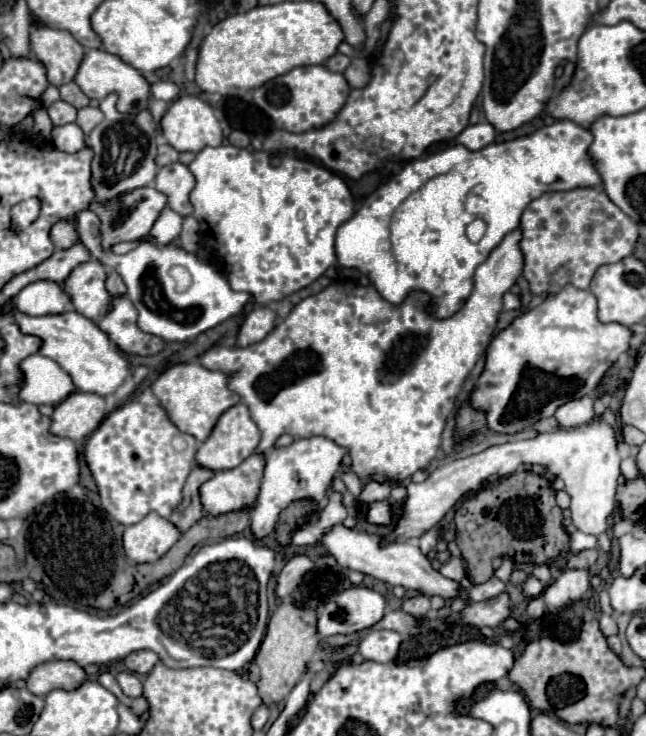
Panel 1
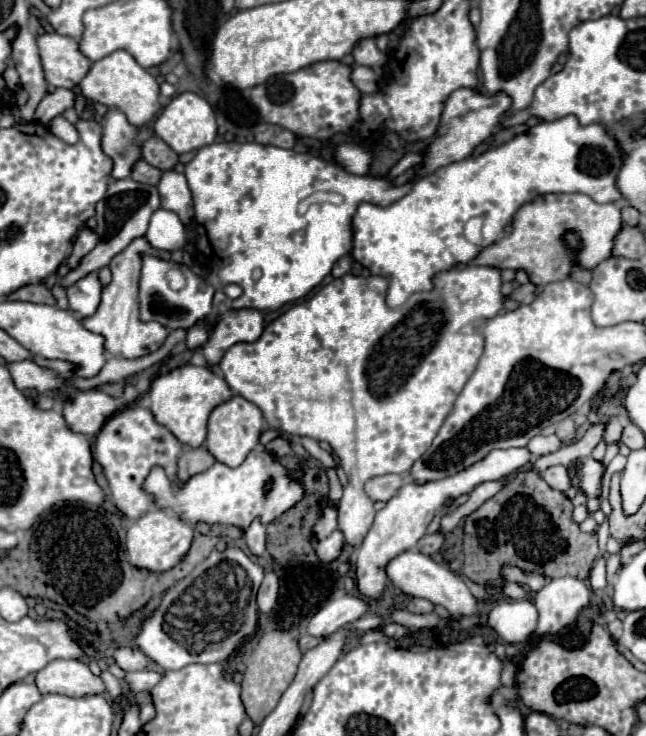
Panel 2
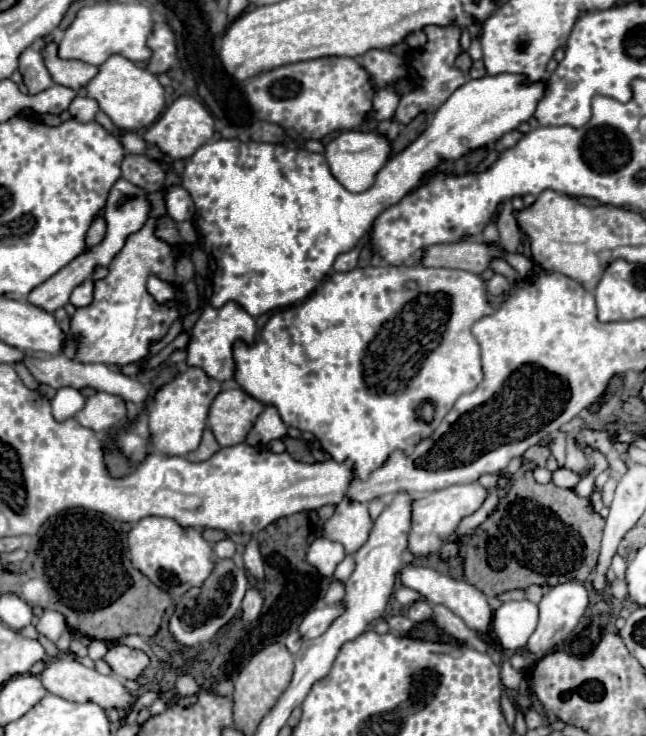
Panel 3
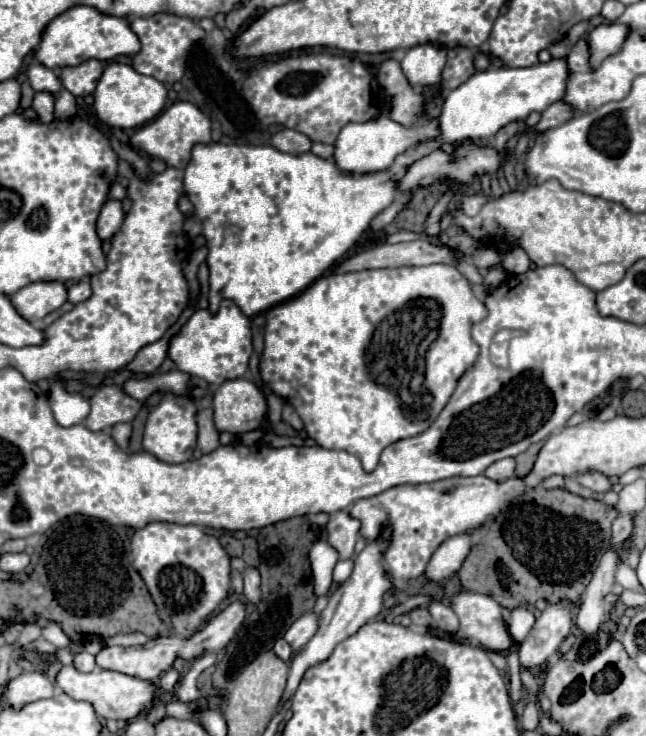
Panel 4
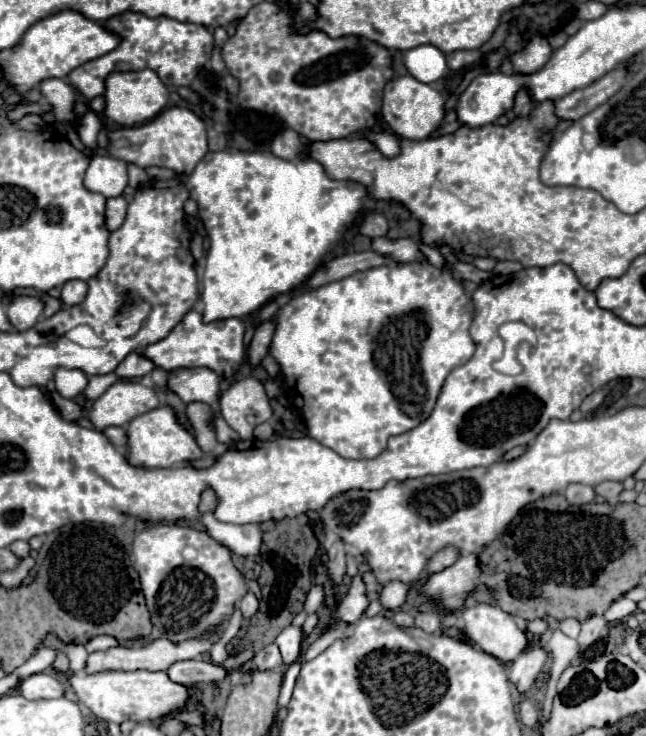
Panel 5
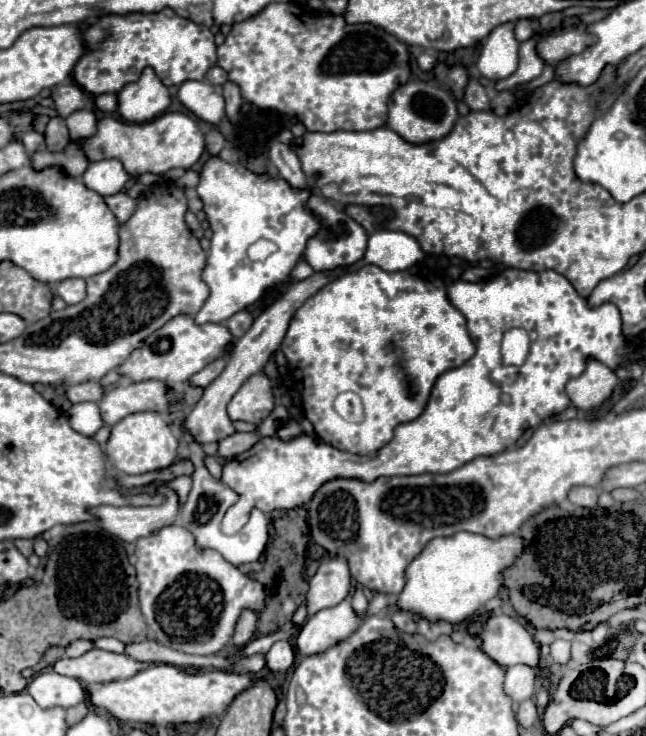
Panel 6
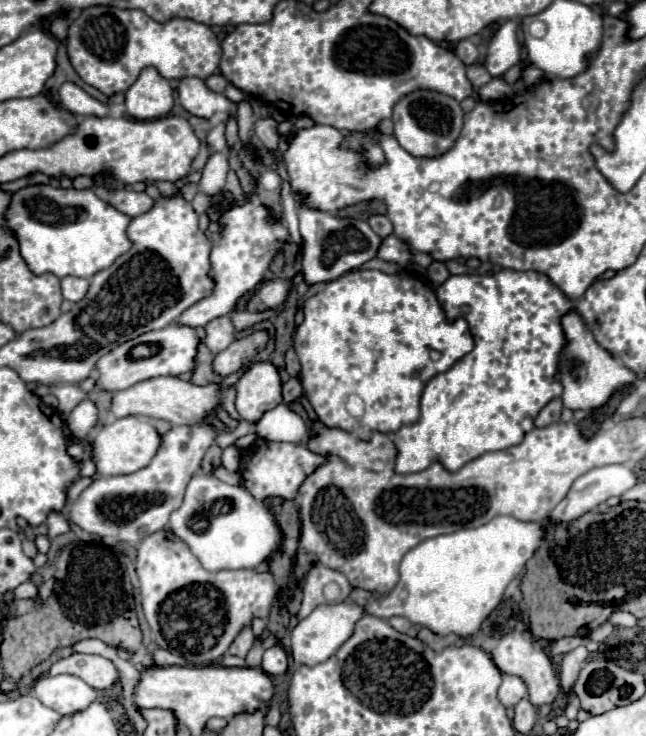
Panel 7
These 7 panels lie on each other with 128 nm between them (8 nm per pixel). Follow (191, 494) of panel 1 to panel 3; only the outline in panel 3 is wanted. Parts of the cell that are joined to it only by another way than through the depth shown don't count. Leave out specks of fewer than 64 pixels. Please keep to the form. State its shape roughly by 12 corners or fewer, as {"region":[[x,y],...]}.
{"region":[[210,428],[204,430],[194,462],[208,460],[220,450]]}

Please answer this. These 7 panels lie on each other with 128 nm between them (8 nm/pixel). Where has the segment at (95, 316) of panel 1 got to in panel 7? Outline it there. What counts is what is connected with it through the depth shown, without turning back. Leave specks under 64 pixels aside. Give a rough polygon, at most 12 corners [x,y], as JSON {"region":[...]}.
{"region":[[62,278],[62,296],[80,302],[88,292],[88,280]]}

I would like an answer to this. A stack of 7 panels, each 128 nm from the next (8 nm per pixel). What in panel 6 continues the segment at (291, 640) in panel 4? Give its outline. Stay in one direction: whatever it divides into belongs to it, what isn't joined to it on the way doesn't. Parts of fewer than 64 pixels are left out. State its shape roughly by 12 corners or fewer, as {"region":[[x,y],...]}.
{"region":[[288,640],[276,642],[266,654],[272,672],[286,672],[294,662]]}

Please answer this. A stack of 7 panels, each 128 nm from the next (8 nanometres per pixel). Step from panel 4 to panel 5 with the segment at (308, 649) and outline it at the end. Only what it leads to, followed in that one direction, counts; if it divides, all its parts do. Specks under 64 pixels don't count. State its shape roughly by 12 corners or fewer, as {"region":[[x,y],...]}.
{"region":[[352,578],[334,622],[354,624],[368,606],[364,582]]}

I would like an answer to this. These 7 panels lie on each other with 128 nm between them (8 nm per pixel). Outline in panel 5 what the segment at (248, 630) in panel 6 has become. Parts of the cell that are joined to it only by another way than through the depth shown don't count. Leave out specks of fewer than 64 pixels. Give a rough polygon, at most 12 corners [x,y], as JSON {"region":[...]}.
{"region":[[252,592],[240,600],[244,618],[252,618],[258,610],[258,600]]}

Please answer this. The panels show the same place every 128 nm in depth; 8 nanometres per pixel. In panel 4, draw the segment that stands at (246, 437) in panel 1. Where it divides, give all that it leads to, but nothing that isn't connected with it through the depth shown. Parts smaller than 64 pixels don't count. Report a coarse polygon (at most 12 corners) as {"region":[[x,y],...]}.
{"region":[[224,382],[212,406],[216,428],[256,430],[268,414],[260,388]]}

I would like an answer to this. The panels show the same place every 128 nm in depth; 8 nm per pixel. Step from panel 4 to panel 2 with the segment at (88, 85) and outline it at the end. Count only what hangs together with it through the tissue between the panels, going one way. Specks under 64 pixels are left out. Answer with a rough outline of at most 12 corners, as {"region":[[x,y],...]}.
{"region":[[38,36],[46,82],[76,88],[92,62],[78,40]]}

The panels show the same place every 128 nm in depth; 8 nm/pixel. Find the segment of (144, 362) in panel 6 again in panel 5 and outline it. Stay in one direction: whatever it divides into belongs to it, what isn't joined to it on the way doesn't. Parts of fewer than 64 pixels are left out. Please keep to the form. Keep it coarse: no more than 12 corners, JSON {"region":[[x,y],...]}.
{"region":[[190,310],[142,354],[166,372],[206,366],[232,378],[244,322]]}

